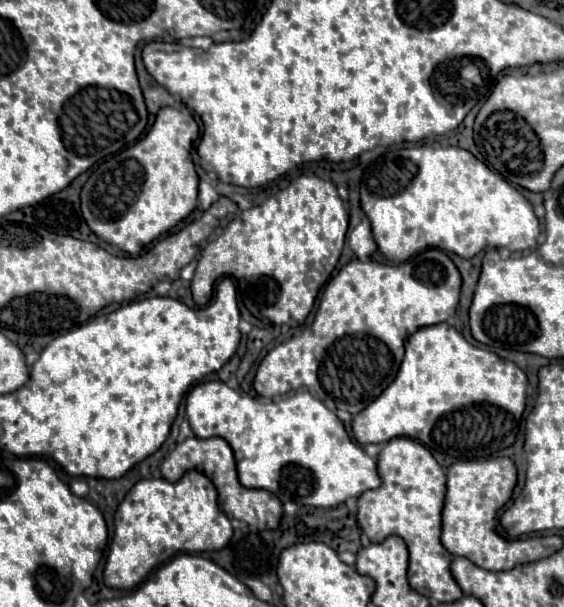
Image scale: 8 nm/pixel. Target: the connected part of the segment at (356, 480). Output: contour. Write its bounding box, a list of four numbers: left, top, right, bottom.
[186,382,380,508]

